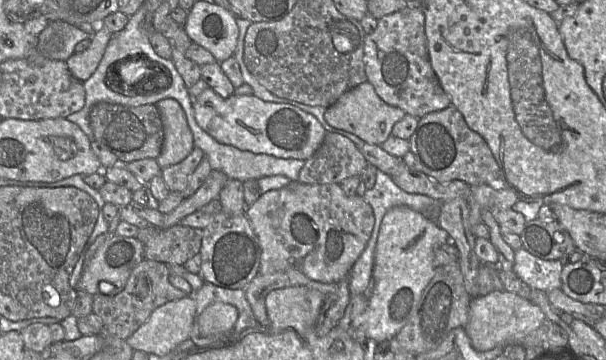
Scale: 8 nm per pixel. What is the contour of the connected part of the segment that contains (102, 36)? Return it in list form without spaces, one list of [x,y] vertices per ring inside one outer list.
[[[103,23],[94,26],[94,32],[88,49],[72,54],[65,61],[71,74],[81,82],[85,82],[95,72],[112,35]]]

